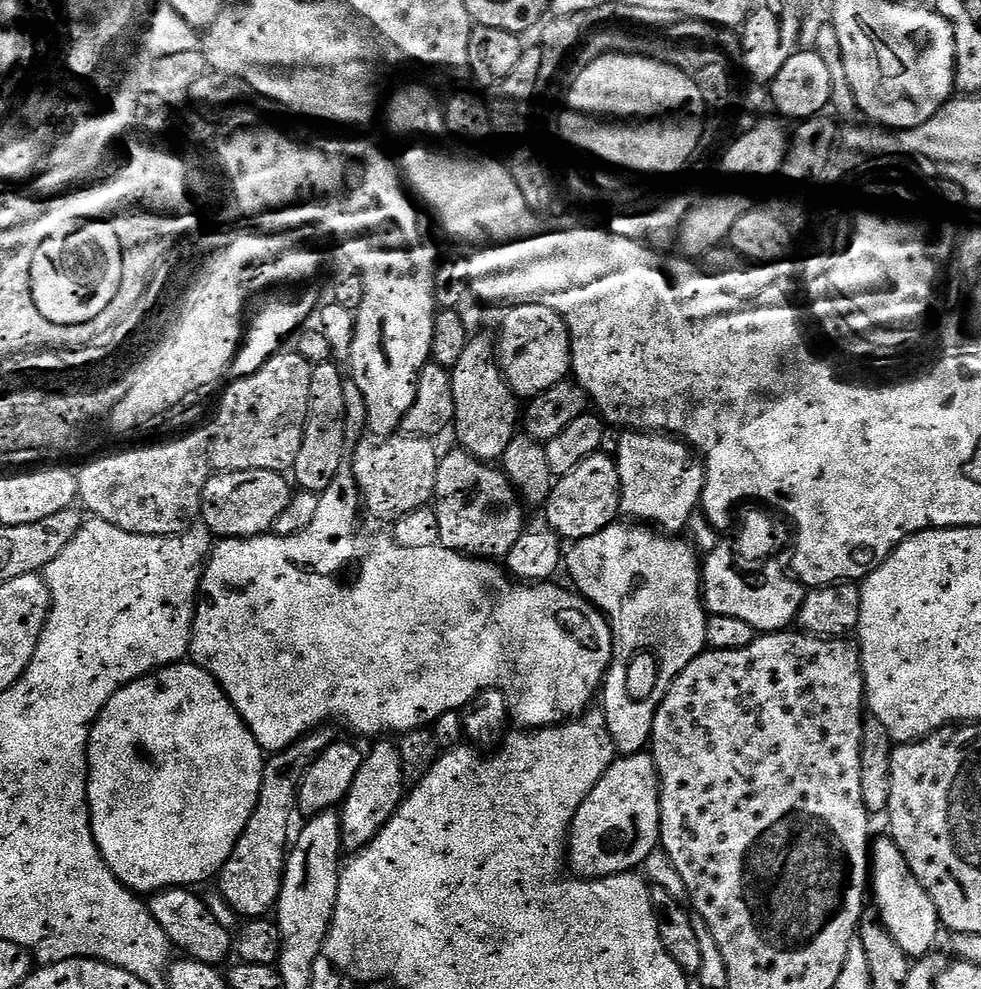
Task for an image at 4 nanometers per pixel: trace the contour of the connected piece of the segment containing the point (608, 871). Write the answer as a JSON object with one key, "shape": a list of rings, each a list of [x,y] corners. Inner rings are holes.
{"shape":[[[648,754],[613,761],[572,820],[566,864],[576,878],[607,878],[631,873],[660,843],[660,791]]]}

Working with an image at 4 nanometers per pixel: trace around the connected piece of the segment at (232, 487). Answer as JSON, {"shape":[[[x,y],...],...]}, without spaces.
{"shape":[[[268,470],[213,473],[203,487],[198,513],[203,527],[216,538],[262,536],[272,532],[274,522],[294,495],[283,473]]]}

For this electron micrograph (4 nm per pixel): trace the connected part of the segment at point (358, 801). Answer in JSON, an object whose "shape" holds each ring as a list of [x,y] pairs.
{"shape":[[[388,742],[377,743],[380,745],[366,752],[361,759],[360,768],[356,772],[348,795],[344,798],[339,818],[340,843],[345,853],[359,854],[363,852],[377,834],[388,825],[390,818],[400,809],[400,804],[405,798],[406,781],[401,749],[384,743]]]}

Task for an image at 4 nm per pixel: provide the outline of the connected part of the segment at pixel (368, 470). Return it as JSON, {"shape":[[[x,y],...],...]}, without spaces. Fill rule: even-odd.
{"shape":[[[397,434],[385,437],[382,441],[372,442],[360,441],[350,454],[349,464],[354,474],[355,482],[360,490],[360,497],[365,511],[380,522],[394,524],[405,516],[411,515],[418,509],[427,507],[432,501],[434,484],[436,483],[437,466],[440,452],[436,450],[436,442],[429,437],[409,436]]]}

